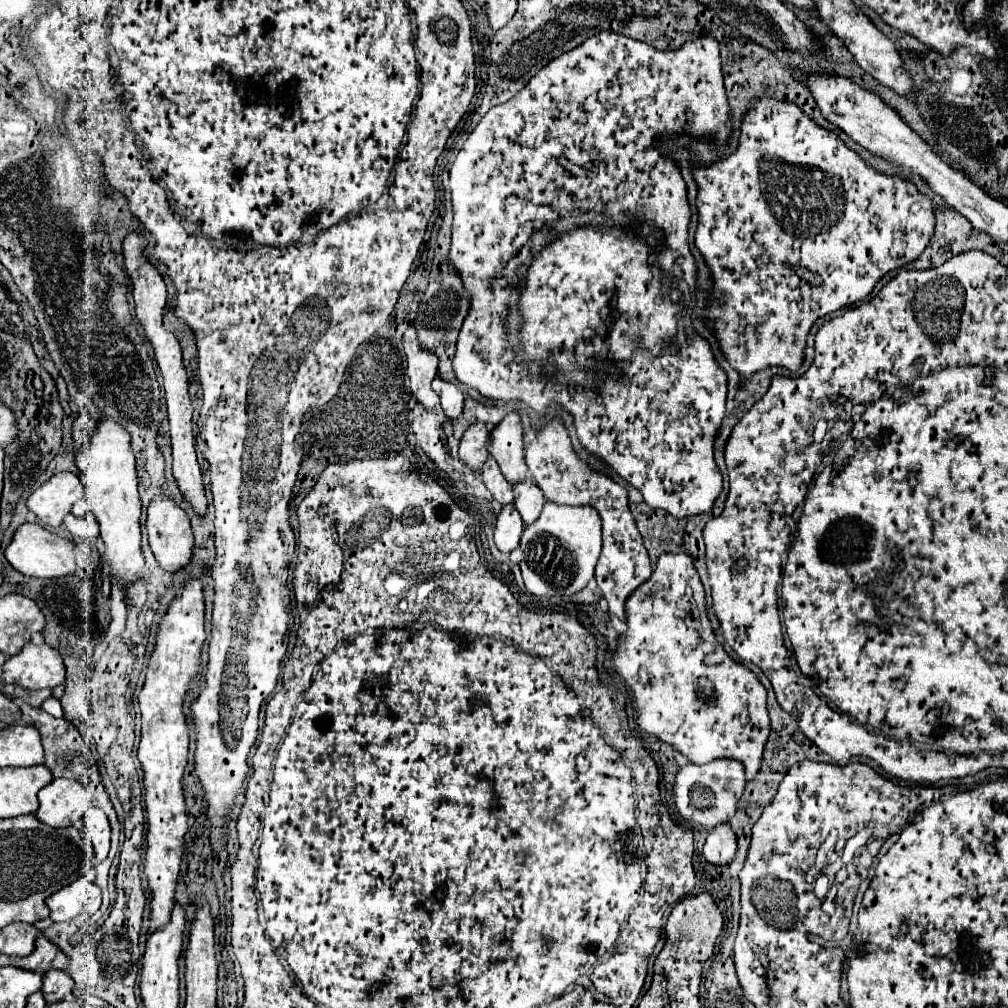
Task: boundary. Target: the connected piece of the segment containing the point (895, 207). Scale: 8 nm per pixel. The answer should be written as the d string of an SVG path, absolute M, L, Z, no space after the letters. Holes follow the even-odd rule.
M759 99L757 103L753 103L749 115L743 119L741 141L739 141L739 149L735 151L735 155L729 155L727 159L717 161L705 169L693 171L693 177L699 185L699 195L697 195L699 225L697 225L697 233L695 233L695 245L703 253L705 261L713 273L713 279L715 279L715 301L709 303L709 309L705 315L709 321L713 321L711 327L717 333L717 339L719 339L723 353L725 353L725 359L741 375L751 375L751 373L771 367L771 365L785 365L791 371L799 369L803 355L805 355L805 341L807 341L807 337L803 337L803 331L807 329L805 333L809 333L809 329L813 327L813 323L819 317L823 317L827 313L835 313L843 307L849 307L849 305L865 299L873 291L875 283L891 269L913 263L923 253L923 249L935 229L931 199L921 195L913 183L903 181L903 179L889 179L889 177L877 173L873 167L865 165L855 151L847 149L843 145L843 141L837 137L837 133L813 123L797 105L775 101L775 99ZM775 215L797 215L797 231L787 231L783 227L781 219L777 219Z

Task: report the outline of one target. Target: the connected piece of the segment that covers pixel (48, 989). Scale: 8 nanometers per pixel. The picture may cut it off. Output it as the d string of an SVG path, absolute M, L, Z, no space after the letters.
M49 969L43 975L41 993L43 993L43 997L45 997L47 1003L55 1003L55 1001L61 1001L61 999L69 997L71 989L73 989L73 979L65 971Z

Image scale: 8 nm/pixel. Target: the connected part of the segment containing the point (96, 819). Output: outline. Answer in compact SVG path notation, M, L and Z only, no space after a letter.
M93 807L85 817L83 817L83 827L81 833L85 837L89 837L89 841L93 843L93 851L95 851L95 859L101 863L107 859L109 853L109 821L105 817L105 813L97 807Z

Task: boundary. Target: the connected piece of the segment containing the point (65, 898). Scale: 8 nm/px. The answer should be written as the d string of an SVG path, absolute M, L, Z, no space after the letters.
M81 877L71 885L63 887L61 891L53 893L47 899L47 905L51 909L51 919L55 923L71 921L81 913L93 915L101 907L101 889L95 883Z

